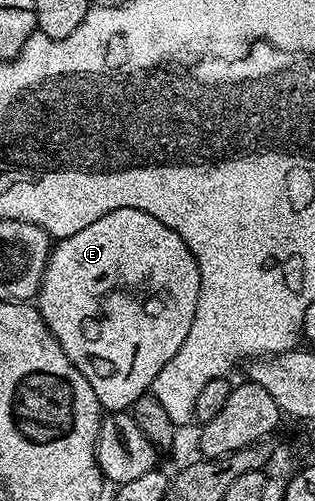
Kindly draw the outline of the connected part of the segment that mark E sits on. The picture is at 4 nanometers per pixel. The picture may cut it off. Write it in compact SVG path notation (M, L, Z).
M115 208L75 236L60 239L49 251L49 263L35 299L47 328L51 328L71 364L91 384L91 392L105 412L128 411L139 396L150 393L163 364L183 348L198 304L199 264L195 264L191 248L183 244L179 232L171 232L163 220L155 220L139 208Z

